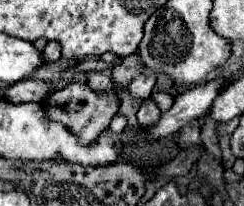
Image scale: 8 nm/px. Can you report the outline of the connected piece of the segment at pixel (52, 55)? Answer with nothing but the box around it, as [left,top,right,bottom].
[42,41,61,63]

